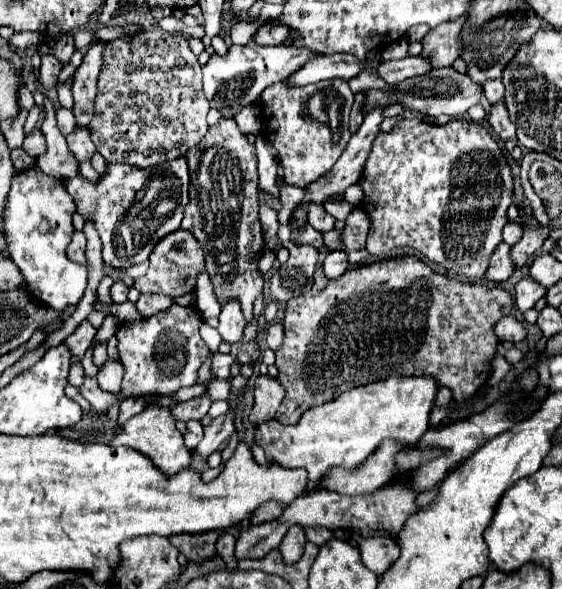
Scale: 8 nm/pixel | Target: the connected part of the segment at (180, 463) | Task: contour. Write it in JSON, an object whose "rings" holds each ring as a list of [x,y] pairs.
{"rings":[[[147,407],[143,413],[135,415],[133,419],[129,419],[123,425],[123,433],[115,435],[115,439],[111,443],[117,445],[127,445],[135,451],[139,451],[141,455],[145,455],[147,459],[153,461],[153,465],[167,477],[173,477],[175,473],[183,471],[189,467],[191,463],[191,453],[185,451],[183,445],[183,437],[181,433],[175,429],[175,419],[171,417],[169,409],[159,409],[159,407]]]}

